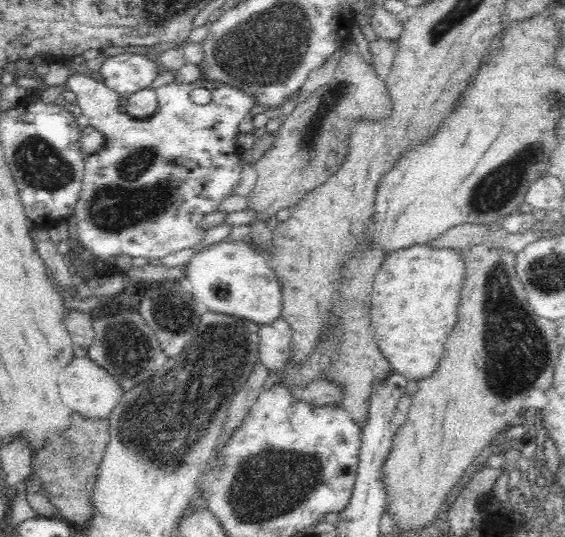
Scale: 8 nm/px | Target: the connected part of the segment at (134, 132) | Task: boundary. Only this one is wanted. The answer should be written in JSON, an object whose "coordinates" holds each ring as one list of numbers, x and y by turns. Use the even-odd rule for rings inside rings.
{"coordinates":[[71,76,65,83,69,90,75,92,77,100,76,104,81,108,82,113,88,118,89,125,96,131,100,132,104,140,102,150,96,154,89,155,84,160,84,177,82,180,82,189,77,199,77,204,74,206,74,215,76,222,76,232,78,242,93,254,94,258,105,262,109,266,109,262,113,256,119,254,127,254,131,257,143,256,143,258,163,258,168,254,191,248,201,242,204,232,207,230,202,229,201,219,205,214,211,214,217,211,221,202,228,196,233,195,233,187,240,181,240,174,242,171,243,162,240,161,240,149,236,143,238,136,239,124,242,120,249,116,249,110,255,106,255,99,236,87,231,87,223,82,211,81,208,79,199,78,191,84,177,84,173,81,166,86,161,86,161,89,156,90,157,95,157,110,153,116,145,120,137,120,129,113,120,113,117,111,119,94,108,88,103,82,98,83,91,77,84,76],[205,88,211,91,211,101,205,105,198,105,189,99,189,92,193,89]]}

